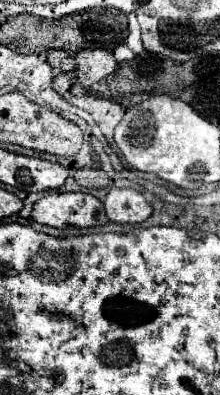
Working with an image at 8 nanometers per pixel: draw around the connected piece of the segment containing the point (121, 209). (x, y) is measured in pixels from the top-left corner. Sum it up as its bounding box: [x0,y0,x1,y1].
[104,188,152,224]

